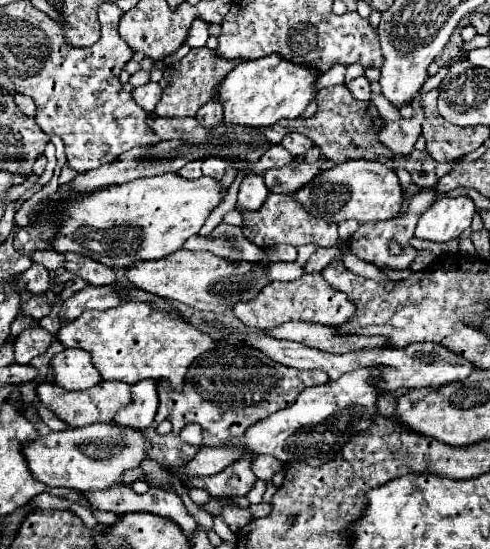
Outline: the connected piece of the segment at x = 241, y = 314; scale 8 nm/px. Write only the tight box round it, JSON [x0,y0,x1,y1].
[235,272,355,330]

